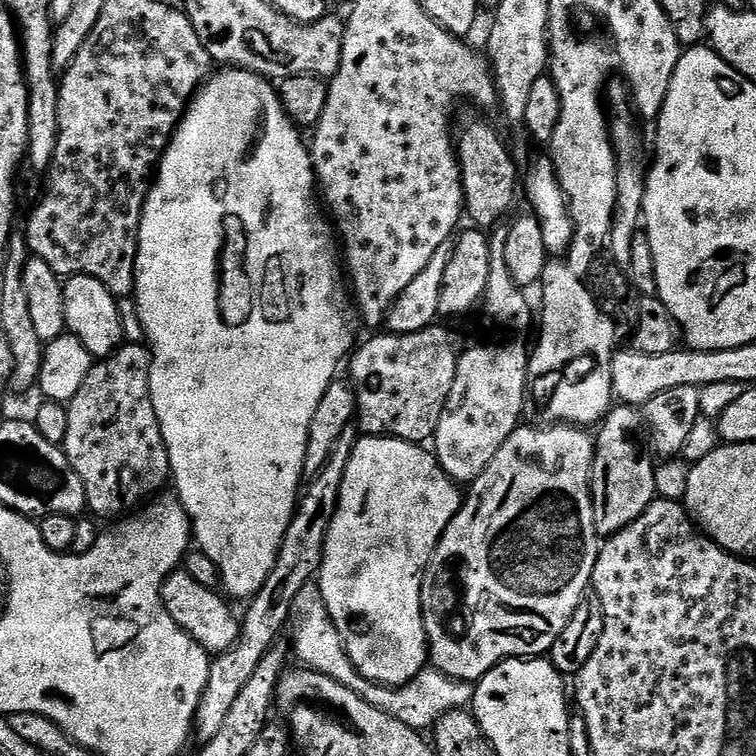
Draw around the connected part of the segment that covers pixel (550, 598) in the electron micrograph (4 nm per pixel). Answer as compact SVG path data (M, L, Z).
M553 424L550 428L534 428L521 426L506 442L502 442L502 450L494 454L490 466L473 480L470 485L472 497L449 522L442 534L434 554L424 571L420 597L424 611L424 629L428 631L430 641L430 664L435 671L449 676L452 680L475 682L481 680L496 664L513 658L540 658L551 653L554 638L562 634L566 622L574 614L578 602L589 591L592 582L592 571L596 565L598 551L598 533L592 509L592 459L596 457L596 445L591 431L574 424Z

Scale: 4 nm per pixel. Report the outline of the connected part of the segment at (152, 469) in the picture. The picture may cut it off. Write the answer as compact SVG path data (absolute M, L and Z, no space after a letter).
M121 343L112 355L97 359L90 374L86 374L86 382L82 382L82 390L78 390L78 394L74 394L74 398L68 401L66 438L62 445L70 466L74 466L74 474L82 478L88 508L100 516L111 518L120 518L139 509L149 499L147 496L155 488L162 487L164 480L166 484L170 476L168 451L150 390L150 352L143 343L128 343Z

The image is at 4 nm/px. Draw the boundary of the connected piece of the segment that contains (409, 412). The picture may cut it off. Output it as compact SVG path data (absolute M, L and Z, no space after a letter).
M440 327L423 328L421 332L405 336L376 336L351 353L350 383L356 389L355 419L363 435L397 436L399 440L419 445L435 436L438 418L442 418L446 398L450 398L450 386L454 386L454 374L460 361L455 338Z

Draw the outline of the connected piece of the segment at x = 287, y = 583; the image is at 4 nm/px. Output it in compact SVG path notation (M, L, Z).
M350 426L334 442L330 456L318 475L311 477L299 497L296 510L292 514L292 521L282 538L282 546L278 550L278 558L274 562L274 570L270 570L270 578L262 582L262 586L255 596L247 601L244 616L240 620L240 637L235 644L225 652L219 653L209 663L206 690L202 700L198 702L194 736L201 745L210 742L218 730L222 730L226 713L238 699L242 686L254 674L258 662L277 643L280 631L289 627L290 617L296 607L296 595L303 592L305 587L317 579L320 563L324 557L324 543L330 522L336 513L342 478L346 474L346 466L350 462L350 454L354 450L358 439L355 427Z

